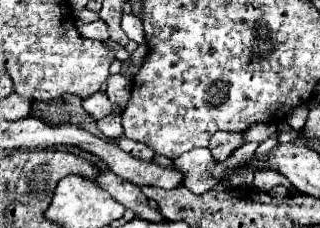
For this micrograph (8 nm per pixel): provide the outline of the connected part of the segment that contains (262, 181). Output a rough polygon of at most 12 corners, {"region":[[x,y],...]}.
{"region":[[256,171],[254,187],[268,193],[276,185],[284,185],[290,191],[286,177],[274,171]]}

